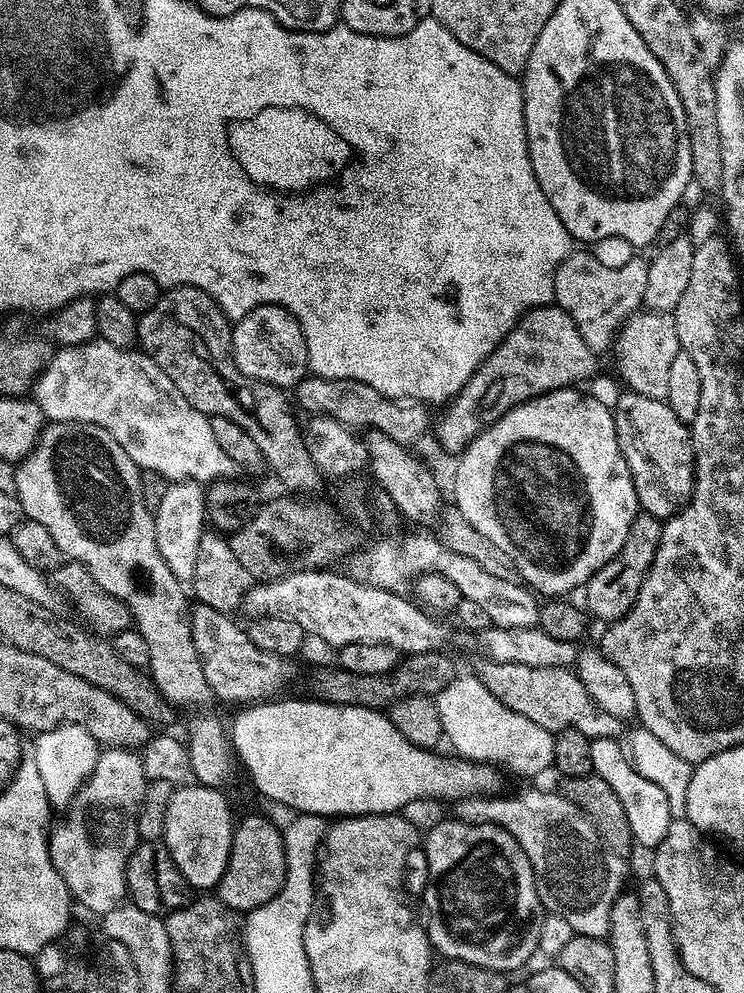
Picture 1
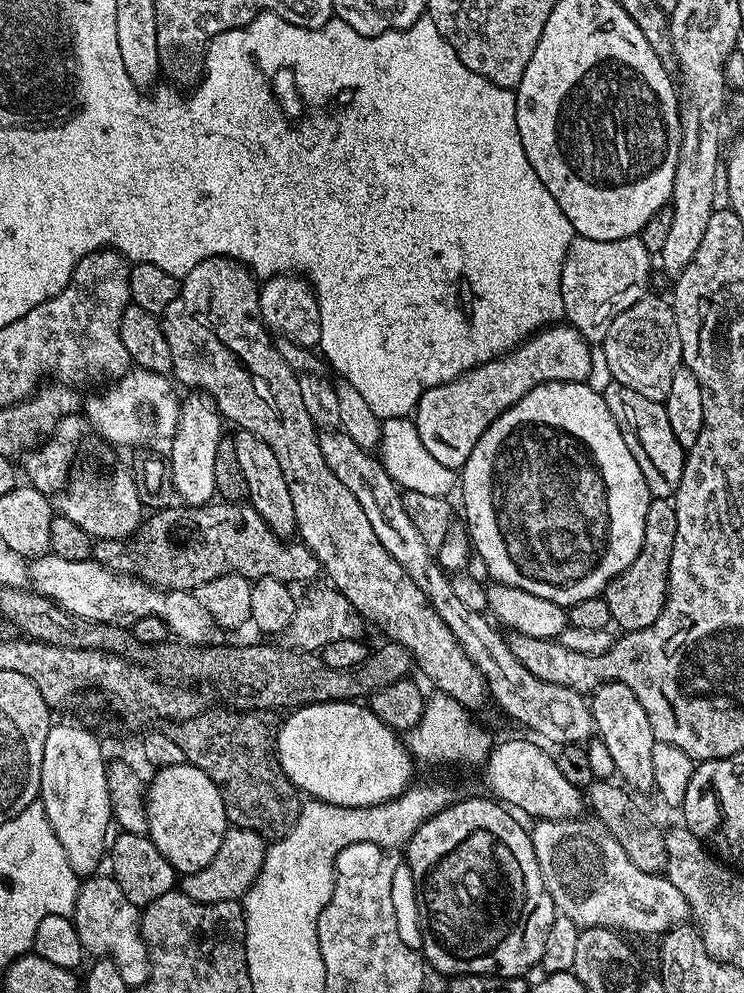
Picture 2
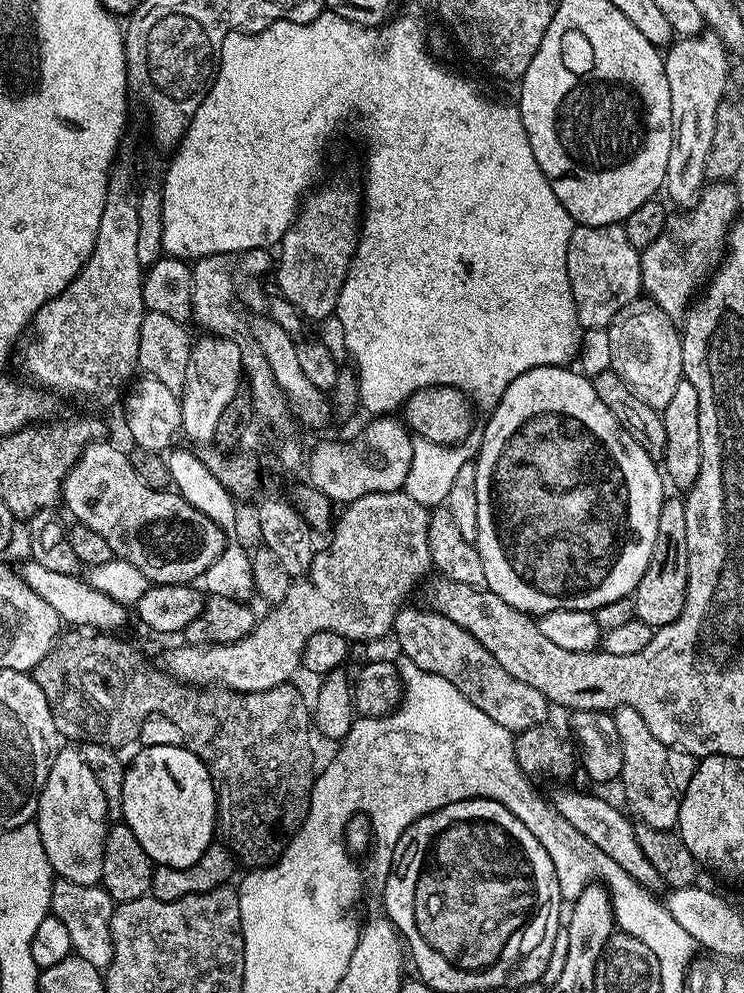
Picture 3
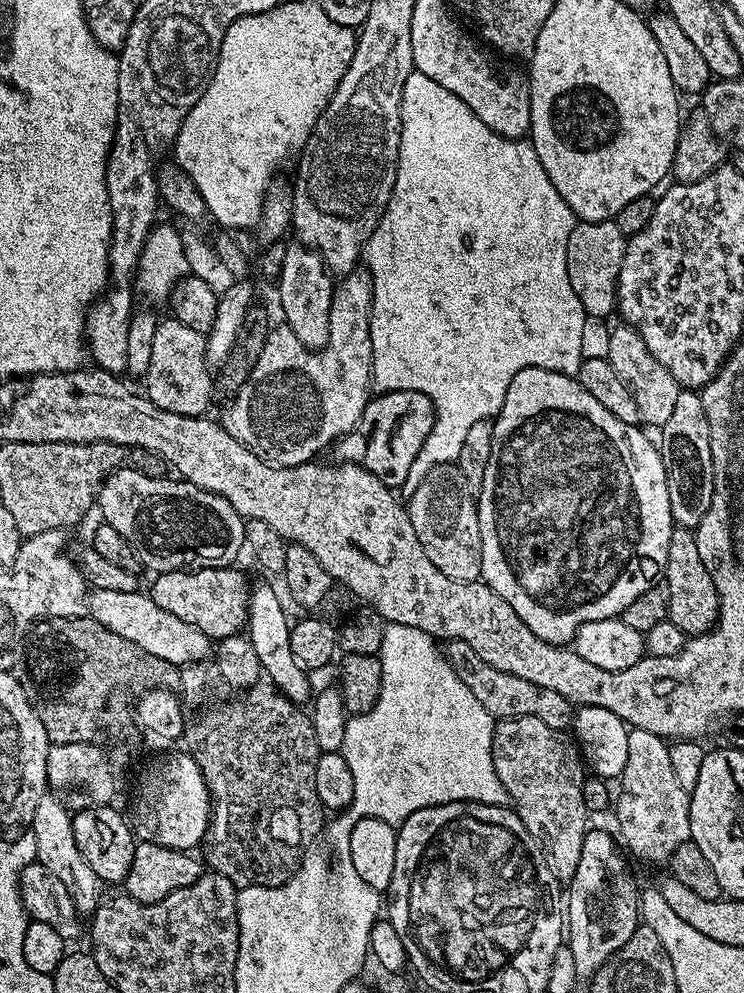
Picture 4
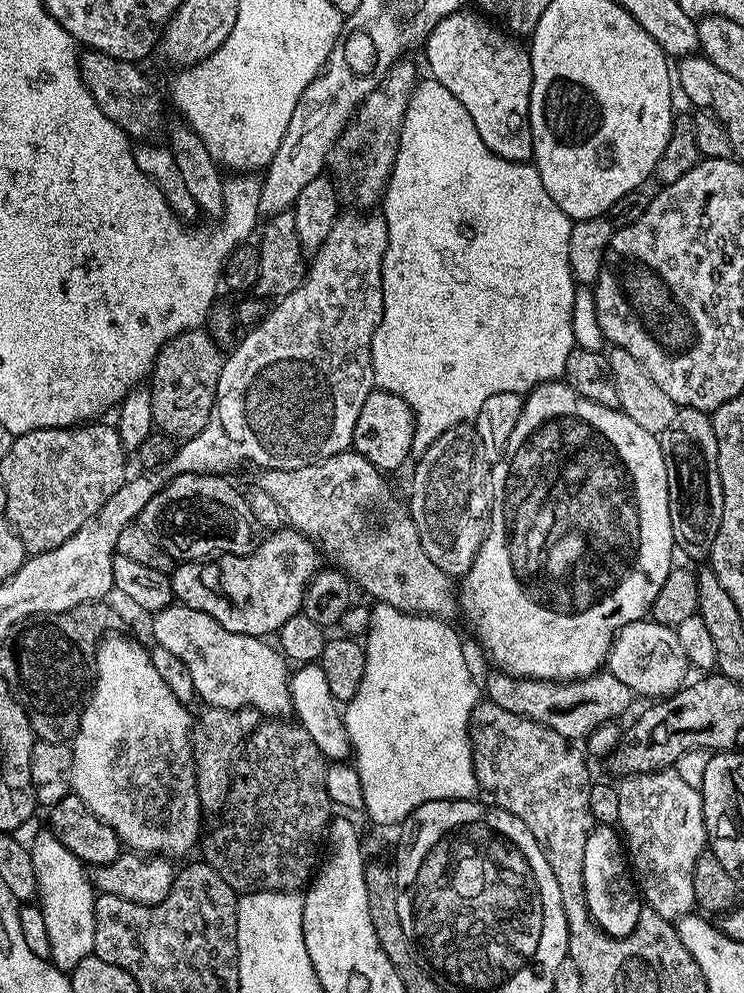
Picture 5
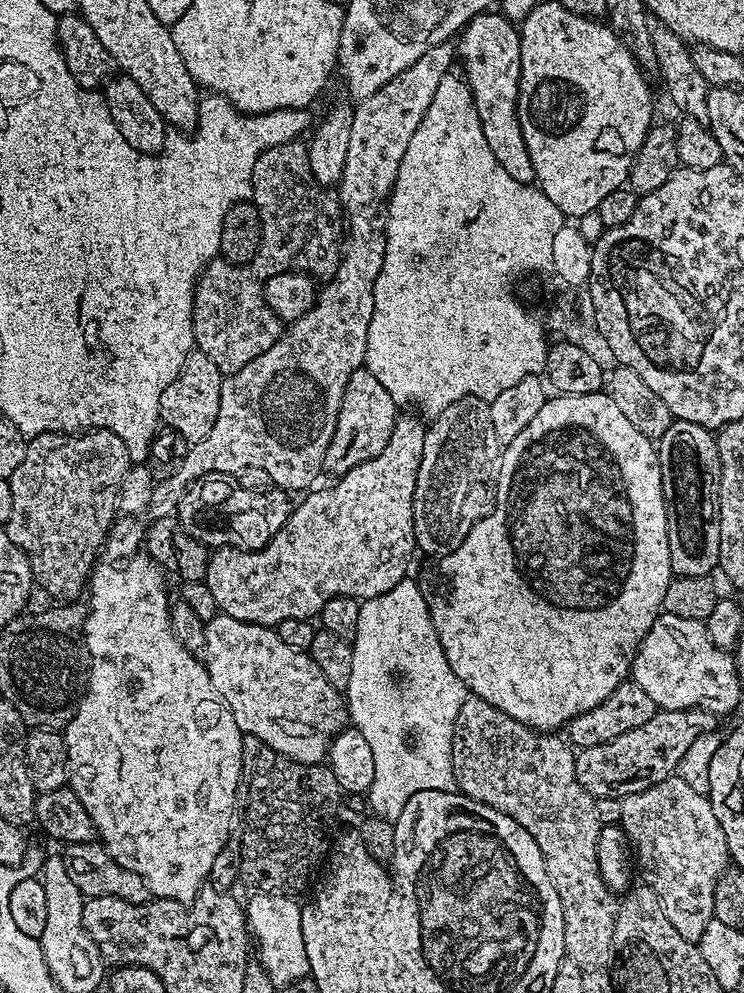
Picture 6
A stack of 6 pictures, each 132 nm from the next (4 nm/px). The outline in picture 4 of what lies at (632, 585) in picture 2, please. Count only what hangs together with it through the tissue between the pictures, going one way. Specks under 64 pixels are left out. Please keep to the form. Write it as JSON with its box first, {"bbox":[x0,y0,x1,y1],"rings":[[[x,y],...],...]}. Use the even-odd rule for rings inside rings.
{"bbox":[662,527,720,637],"rings":[[[673,527],[670,534],[670,550],[662,573],[662,584],[668,594],[668,619],[689,637],[708,631],[720,612],[720,595],[714,590],[714,582],[698,555],[698,542],[693,529]]]}

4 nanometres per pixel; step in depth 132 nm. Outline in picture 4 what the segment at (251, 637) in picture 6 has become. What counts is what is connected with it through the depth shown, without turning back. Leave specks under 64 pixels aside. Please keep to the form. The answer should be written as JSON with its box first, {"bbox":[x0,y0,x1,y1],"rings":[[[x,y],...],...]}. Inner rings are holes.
{"bbox":[86,590,210,666],"rings":[[[95,590],[87,597],[86,608],[92,619],[106,626],[106,630],[122,634],[122,638],[134,642],[134,646],[142,646],[142,650],[146,650],[146,654],[154,654],[154,658],[162,658],[177,666],[207,661],[210,656],[210,637],[202,634],[202,630],[190,626],[190,622],[174,618],[174,614],[169,614],[155,605],[151,595],[144,593],[143,596],[142,592]]]}

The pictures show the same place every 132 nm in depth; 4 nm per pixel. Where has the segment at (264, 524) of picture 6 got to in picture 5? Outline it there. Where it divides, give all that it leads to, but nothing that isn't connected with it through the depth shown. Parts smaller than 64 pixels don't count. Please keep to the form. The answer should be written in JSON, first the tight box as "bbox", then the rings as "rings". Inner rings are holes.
{"bbox":[138,472,254,562],"rings":[[[184,472],[141,510],[138,522],[176,562],[199,562],[221,554],[242,556],[253,547],[254,521],[248,513],[248,501],[220,474]]]}

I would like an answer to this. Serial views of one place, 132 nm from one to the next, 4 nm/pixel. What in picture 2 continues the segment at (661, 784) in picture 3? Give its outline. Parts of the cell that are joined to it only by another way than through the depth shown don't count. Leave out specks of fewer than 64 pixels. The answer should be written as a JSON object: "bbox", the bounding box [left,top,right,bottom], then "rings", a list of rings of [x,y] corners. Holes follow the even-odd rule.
{"bbox":[590,680,658,793],"rings":[[[611,680],[609,684],[600,684],[596,691],[591,693],[590,707],[595,735],[606,746],[606,750],[610,750],[610,758],[614,758],[616,776],[633,793],[651,793],[656,787],[652,751],[658,741],[650,730],[650,718],[646,718],[642,702],[634,698],[634,690],[617,680]]]}

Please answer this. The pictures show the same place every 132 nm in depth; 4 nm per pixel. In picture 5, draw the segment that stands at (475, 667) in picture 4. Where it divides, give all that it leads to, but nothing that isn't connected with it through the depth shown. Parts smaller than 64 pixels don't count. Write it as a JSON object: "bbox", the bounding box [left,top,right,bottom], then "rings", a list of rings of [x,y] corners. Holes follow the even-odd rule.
{"bbox":[482,670,634,742],"rings":[[[492,670],[482,680],[482,692],[487,703],[502,706],[510,714],[522,714],[550,730],[562,734],[567,740],[580,742],[587,738],[600,724],[615,721],[634,701],[634,694],[626,682],[618,682],[614,674],[601,670],[585,680],[557,682],[555,680],[530,680],[518,676],[508,676],[505,672]]]}

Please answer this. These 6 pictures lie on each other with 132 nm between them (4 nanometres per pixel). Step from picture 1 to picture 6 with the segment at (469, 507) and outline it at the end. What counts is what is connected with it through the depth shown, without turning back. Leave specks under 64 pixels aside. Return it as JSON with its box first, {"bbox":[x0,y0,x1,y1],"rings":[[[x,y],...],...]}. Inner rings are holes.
{"bbox":[418,390,674,734],"rings":[[[601,390],[594,394],[582,394],[581,396],[553,395],[546,400],[542,410],[539,410],[538,414],[527,423],[526,428],[503,449],[500,457],[500,477],[496,483],[496,505],[490,510],[490,514],[486,514],[486,518],[479,520],[470,530],[470,534],[466,534],[466,538],[462,538],[462,546],[458,546],[458,550],[439,557],[435,564],[436,569],[428,568],[421,576],[418,576],[418,583],[422,594],[426,598],[426,606],[430,610],[430,618],[434,622],[434,630],[438,634],[438,642],[442,642],[442,650],[446,654],[446,662],[450,662],[450,670],[454,670],[454,674],[458,674],[458,678],[464,683],[465,689],[471,695],[490,702],[490,706],[498,706],[498,710],[502,710],[502,714],[510,714],[510,718],[514,718],[518,722],[536,729],[537,732],[552,734],[557,730],[563,729],[578,714],[586,714],[586,710],[594,710],[594,706],[606,702],[606,698],[610,698],[610,694],[614,694],[614,690],[618,690],[620,683],[629,679],[632,670],[632,659],[636,657],[636,651],[640,649],[642,638],[646,638],[650,626],[654,626],[657,616],[660,615],[664,607],[664,599],[666,598],[666,586],[670,586],[670,582],[674,578],[674,573],[670,566],[668,519],[666,518],[666,506],[664,505],[664,495],[662,494],[662,470],[660,469],[657,445],[653,441],[647,440],[642,434],[638,434],[638,429],[622,415],[622,410],[618,410],[618,405],[613,402],[611,395],[607,391]]]}

